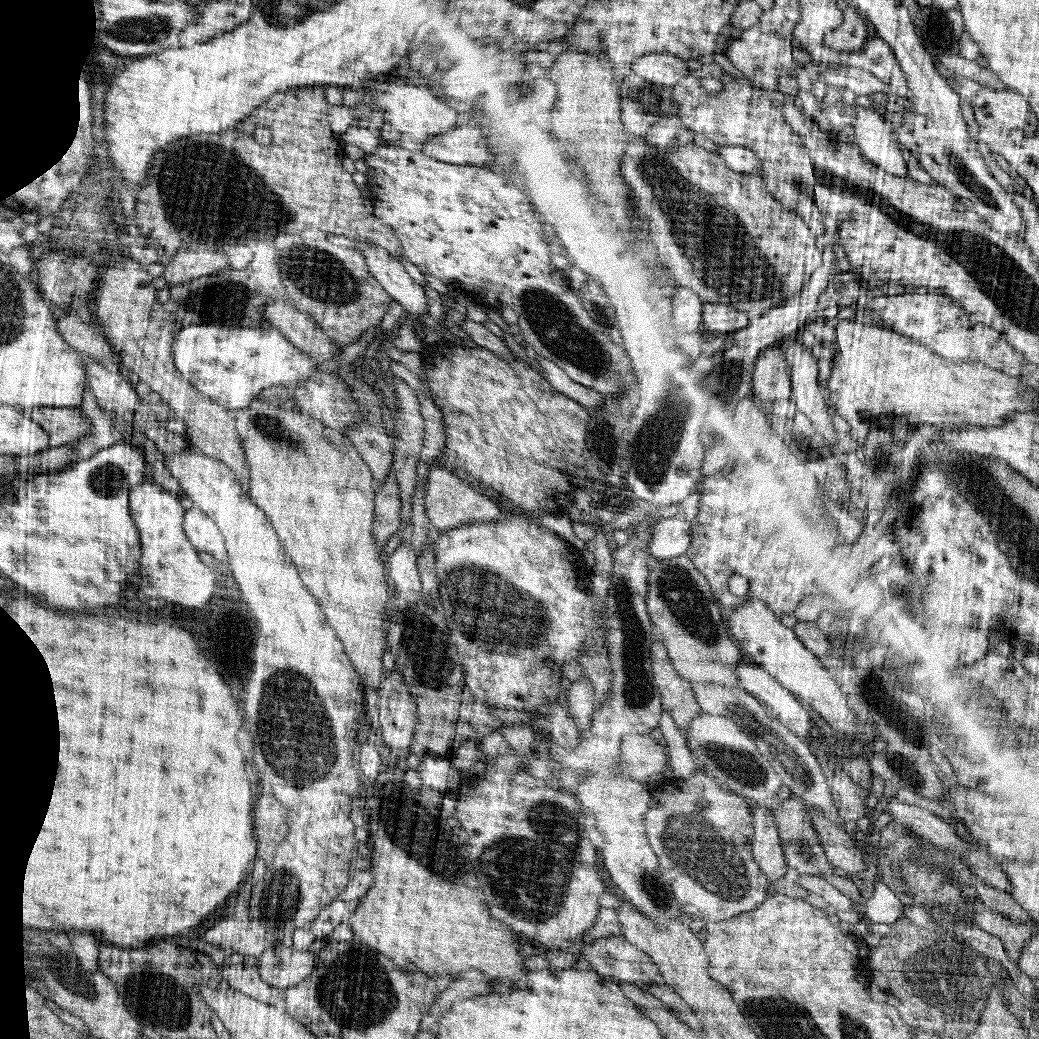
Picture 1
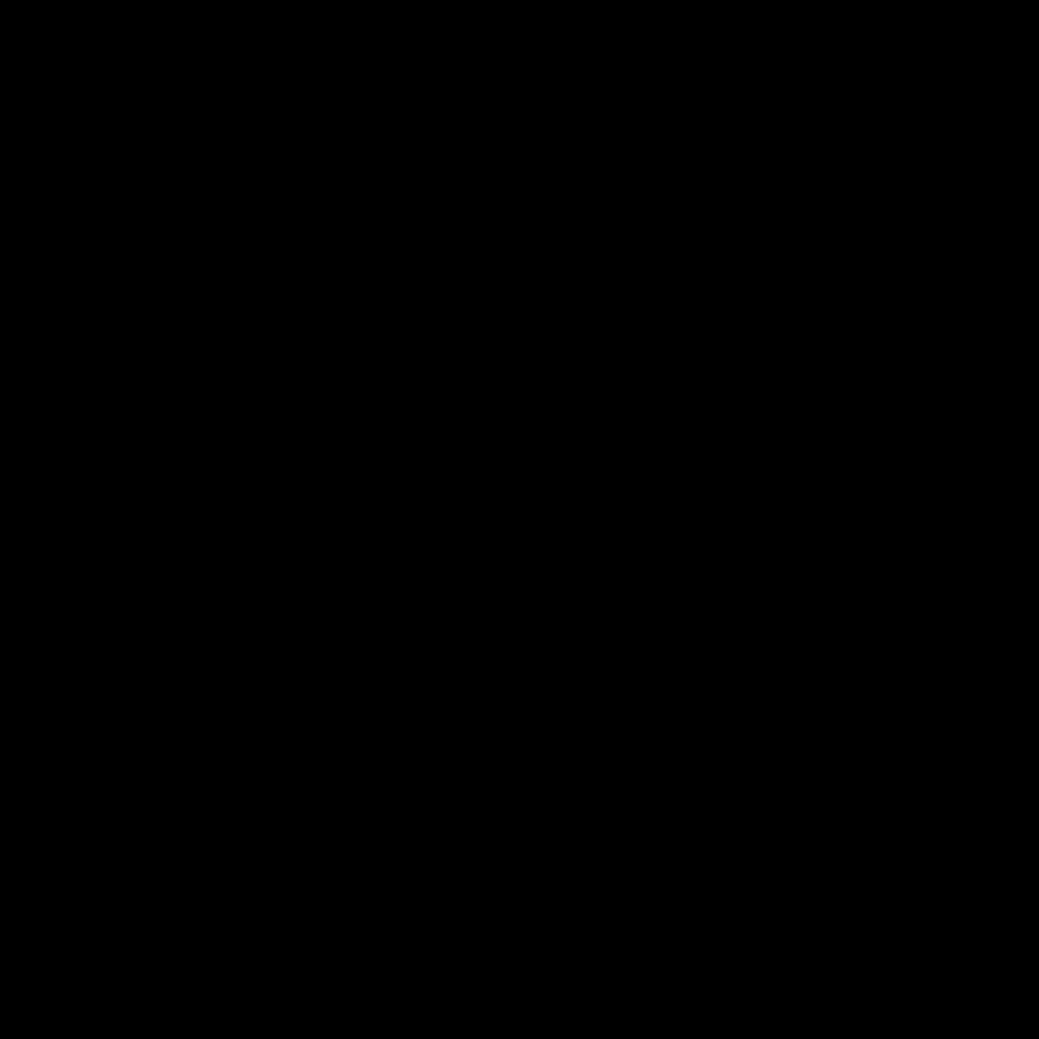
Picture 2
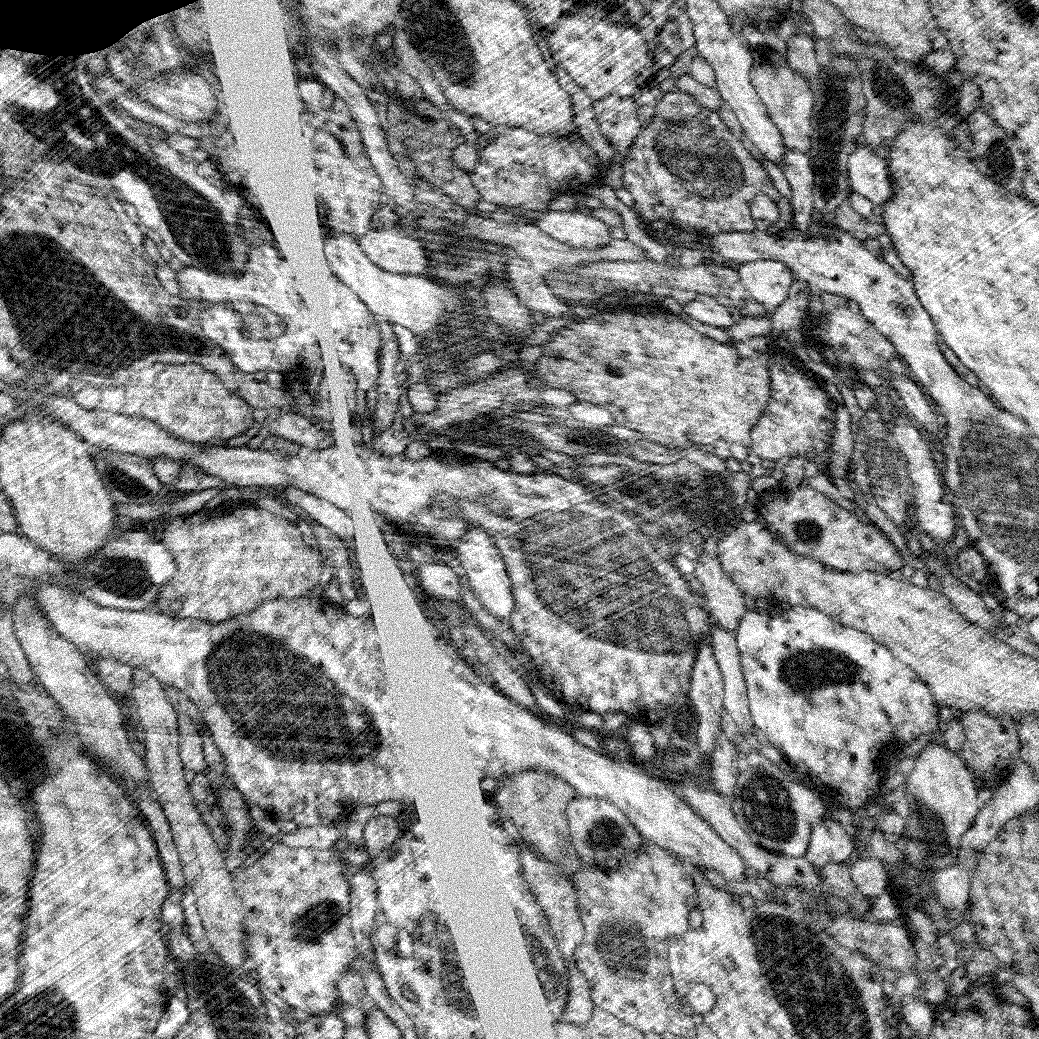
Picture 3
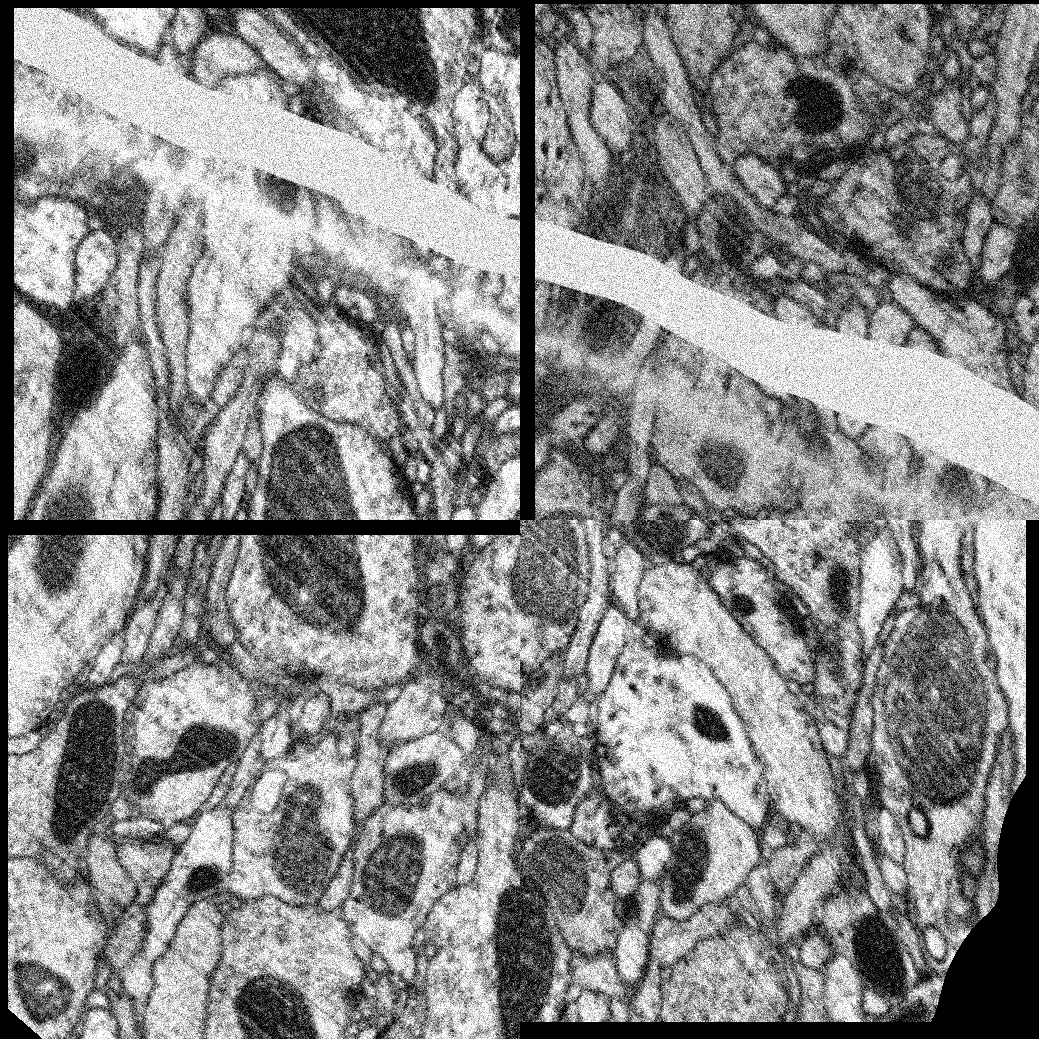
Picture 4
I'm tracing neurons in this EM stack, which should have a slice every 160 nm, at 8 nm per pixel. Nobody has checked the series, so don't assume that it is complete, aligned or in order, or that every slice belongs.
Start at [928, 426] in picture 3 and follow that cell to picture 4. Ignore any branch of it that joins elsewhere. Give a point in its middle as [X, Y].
[885, 439]

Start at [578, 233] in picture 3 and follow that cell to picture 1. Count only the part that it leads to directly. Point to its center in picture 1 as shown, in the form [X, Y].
[664, 69]

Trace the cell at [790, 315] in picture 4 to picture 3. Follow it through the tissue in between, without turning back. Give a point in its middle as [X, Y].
[706, 310]

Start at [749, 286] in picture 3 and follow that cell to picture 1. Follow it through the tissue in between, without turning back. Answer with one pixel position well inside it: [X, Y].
[875, 138]

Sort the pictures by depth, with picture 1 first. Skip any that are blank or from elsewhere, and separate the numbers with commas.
1, 4, 3

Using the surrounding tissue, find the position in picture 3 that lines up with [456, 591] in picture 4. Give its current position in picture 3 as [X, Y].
[500, 637]

